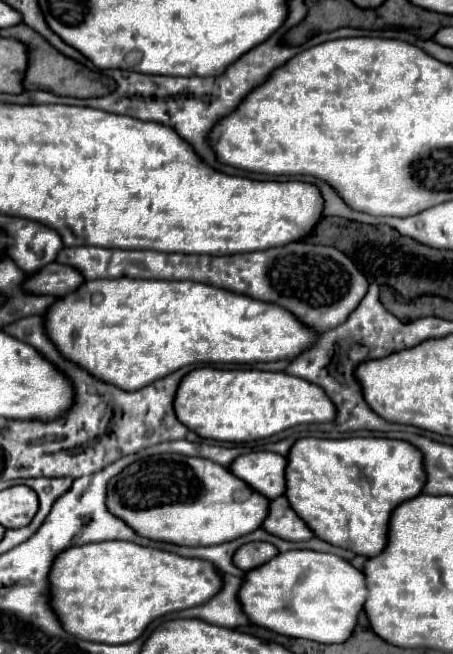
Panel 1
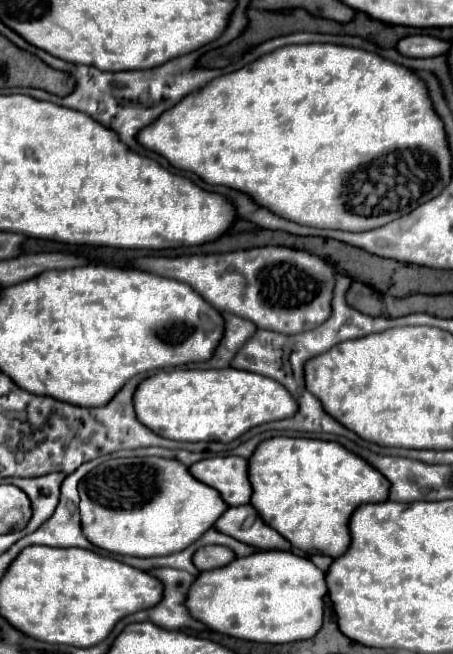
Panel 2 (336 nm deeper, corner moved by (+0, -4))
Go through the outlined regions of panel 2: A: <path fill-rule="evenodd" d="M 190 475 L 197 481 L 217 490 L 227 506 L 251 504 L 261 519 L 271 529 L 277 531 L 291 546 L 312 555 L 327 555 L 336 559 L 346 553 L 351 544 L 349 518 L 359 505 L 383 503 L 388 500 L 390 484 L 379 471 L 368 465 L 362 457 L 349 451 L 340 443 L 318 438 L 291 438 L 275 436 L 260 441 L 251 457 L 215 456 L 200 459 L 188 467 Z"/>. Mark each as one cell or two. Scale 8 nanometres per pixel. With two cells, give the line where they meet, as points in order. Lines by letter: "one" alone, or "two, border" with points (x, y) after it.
A: two, border (248, 459), (247, 476), (251, 490), (250, 503)

